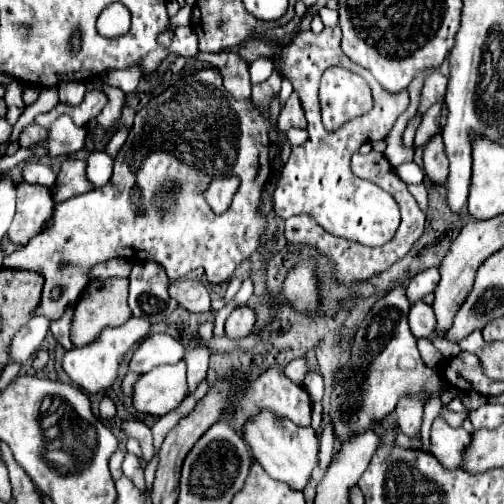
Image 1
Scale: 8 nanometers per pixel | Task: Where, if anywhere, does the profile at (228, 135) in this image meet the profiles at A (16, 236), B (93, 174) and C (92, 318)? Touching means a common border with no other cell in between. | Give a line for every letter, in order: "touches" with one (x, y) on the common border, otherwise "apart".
A: touches (29, 240)
B: touches (111, 175)
C: touches (81, 292)

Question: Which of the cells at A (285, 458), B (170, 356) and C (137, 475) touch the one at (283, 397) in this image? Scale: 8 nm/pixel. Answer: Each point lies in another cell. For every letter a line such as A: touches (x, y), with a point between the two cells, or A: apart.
A: touches (276, 417)
B: apart
C: apart

